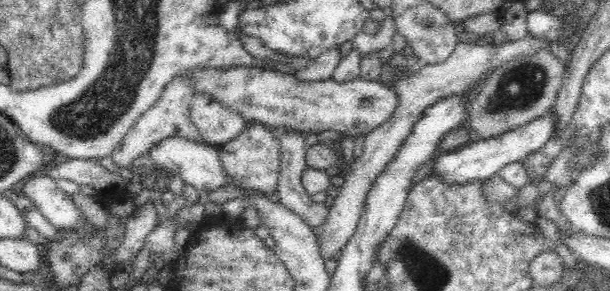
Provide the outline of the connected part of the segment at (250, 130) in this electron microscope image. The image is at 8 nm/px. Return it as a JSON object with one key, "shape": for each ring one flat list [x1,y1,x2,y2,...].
{"shape":[[245,121,238,136,219,146,219,162,225,175,231,179,231,186,263,193,275,192,281,164,280,137,273,127,259,122]]}

